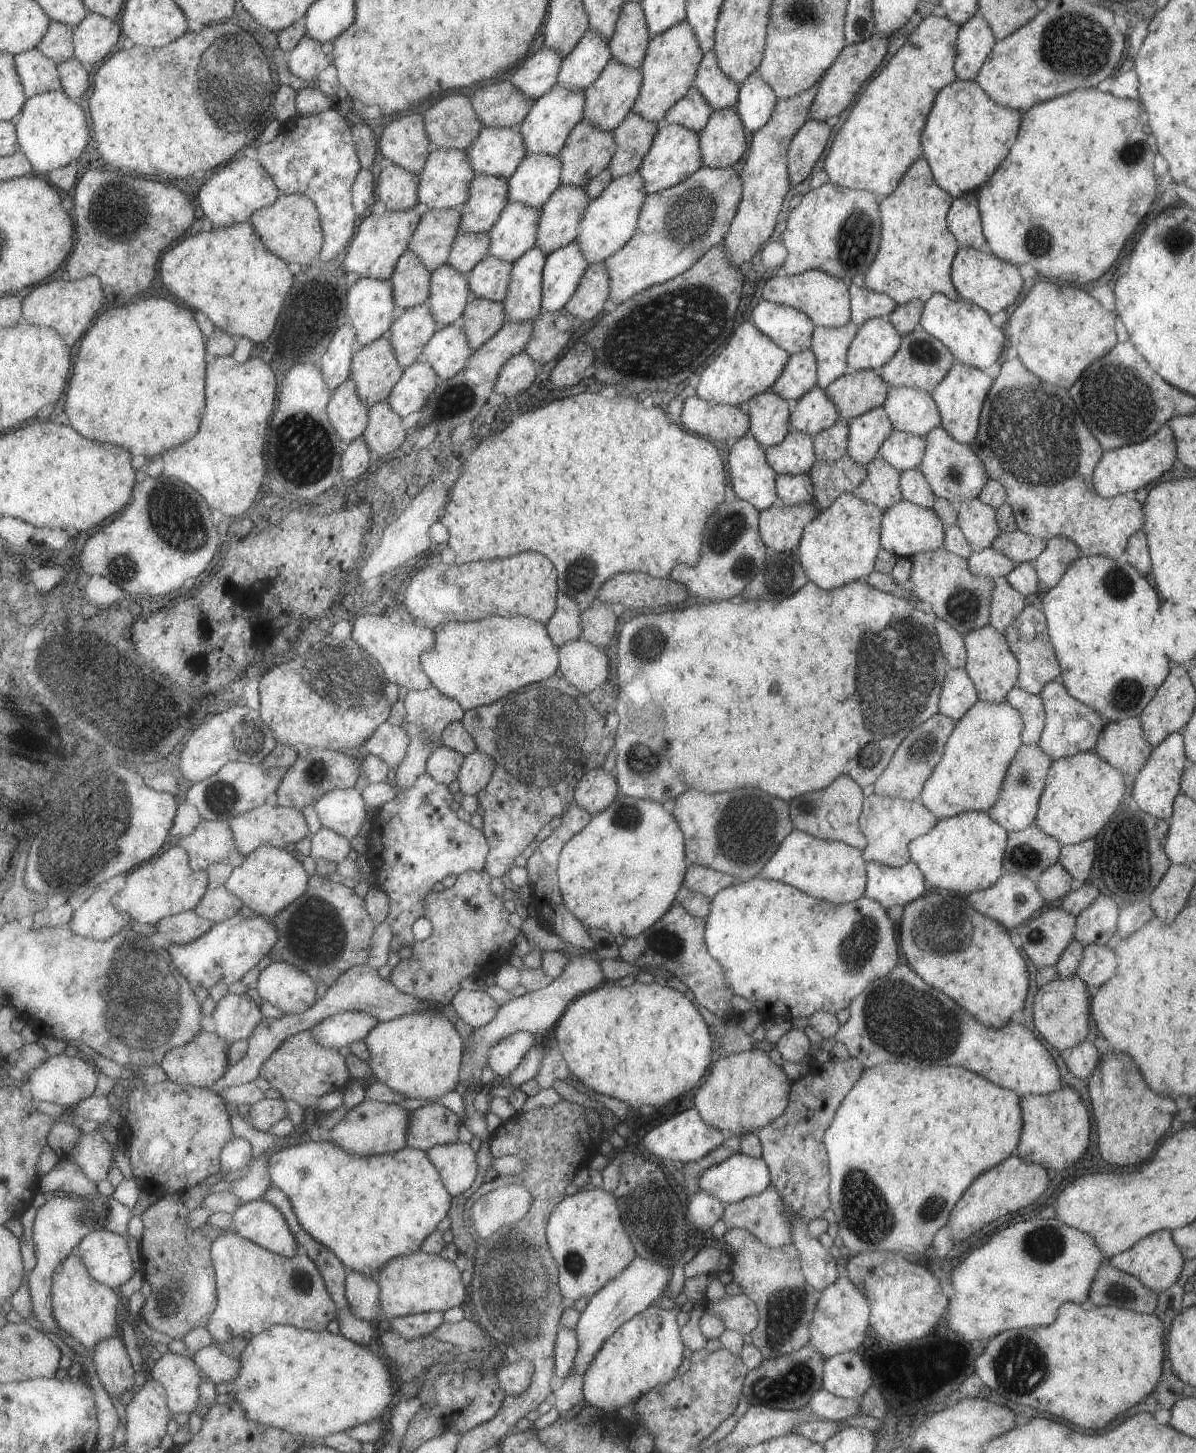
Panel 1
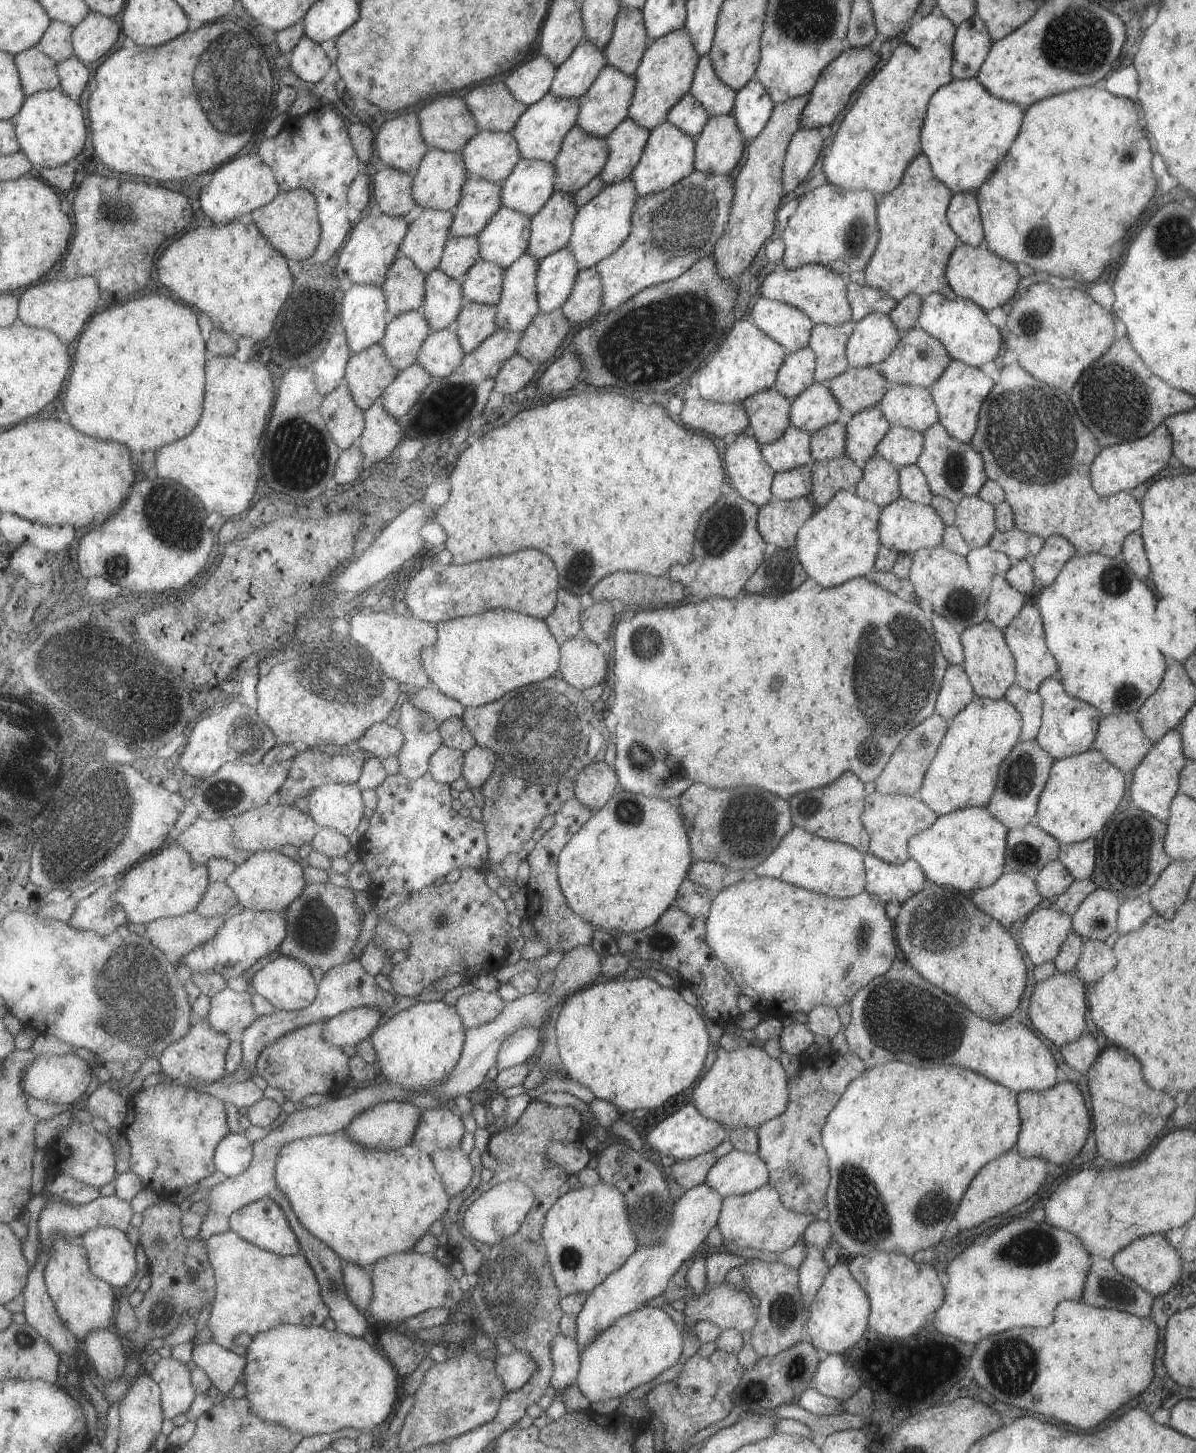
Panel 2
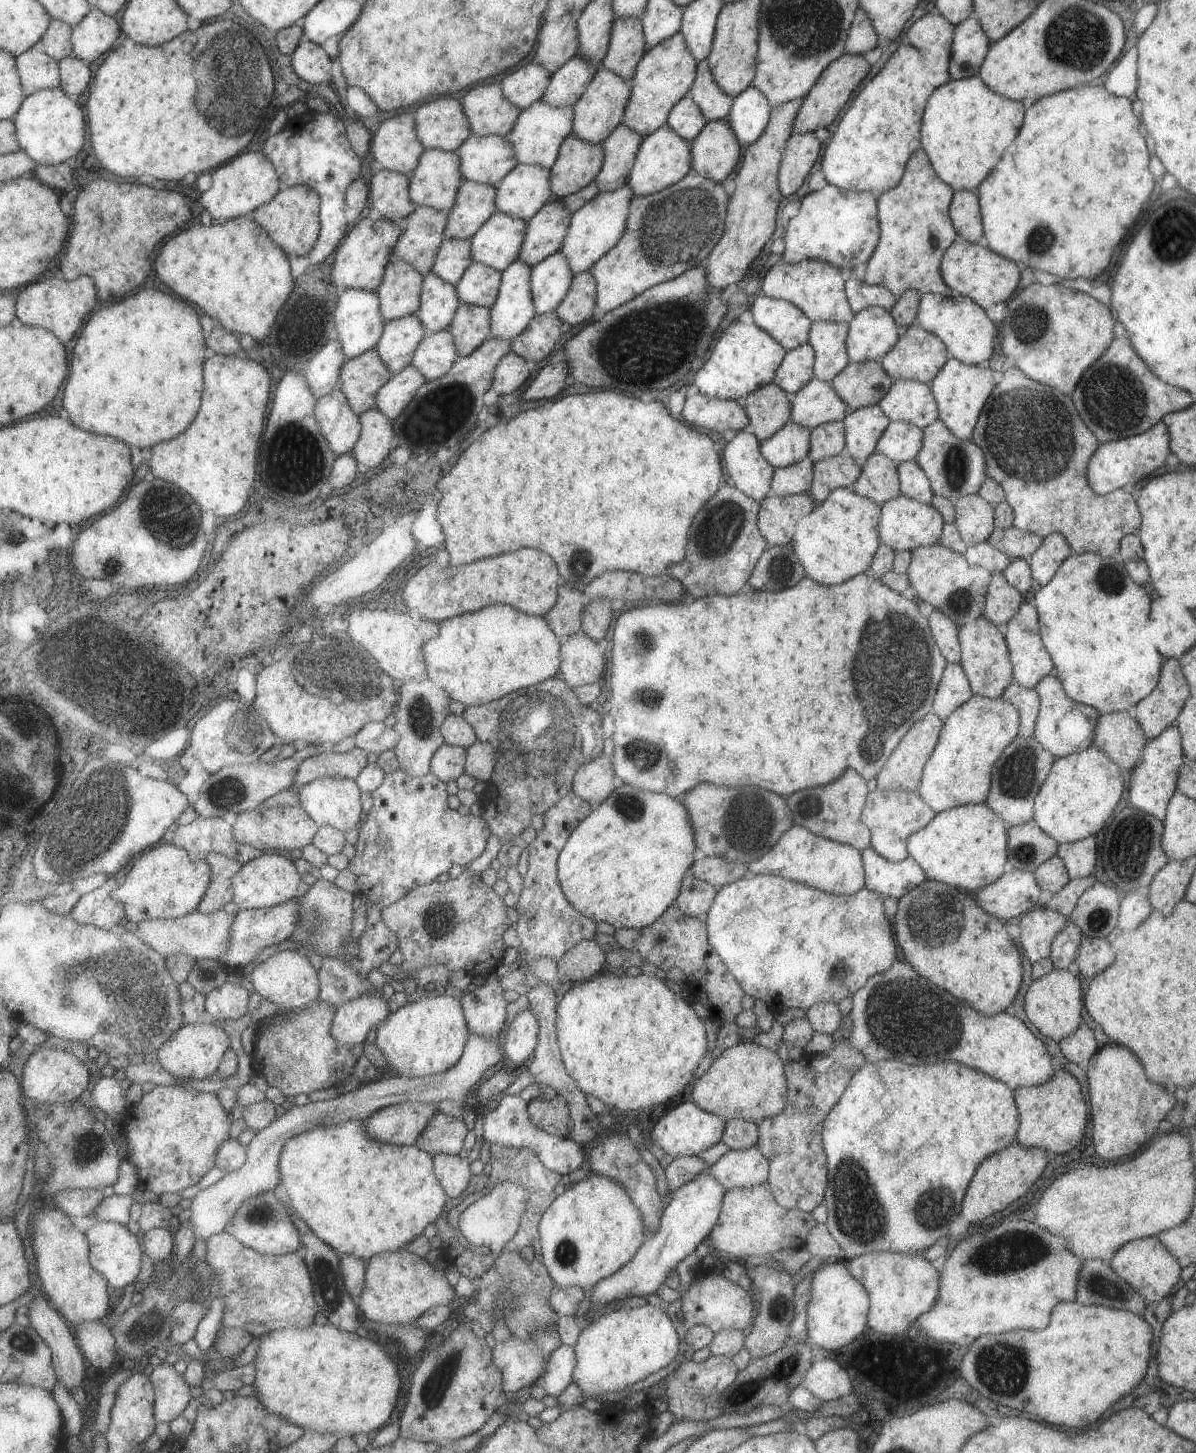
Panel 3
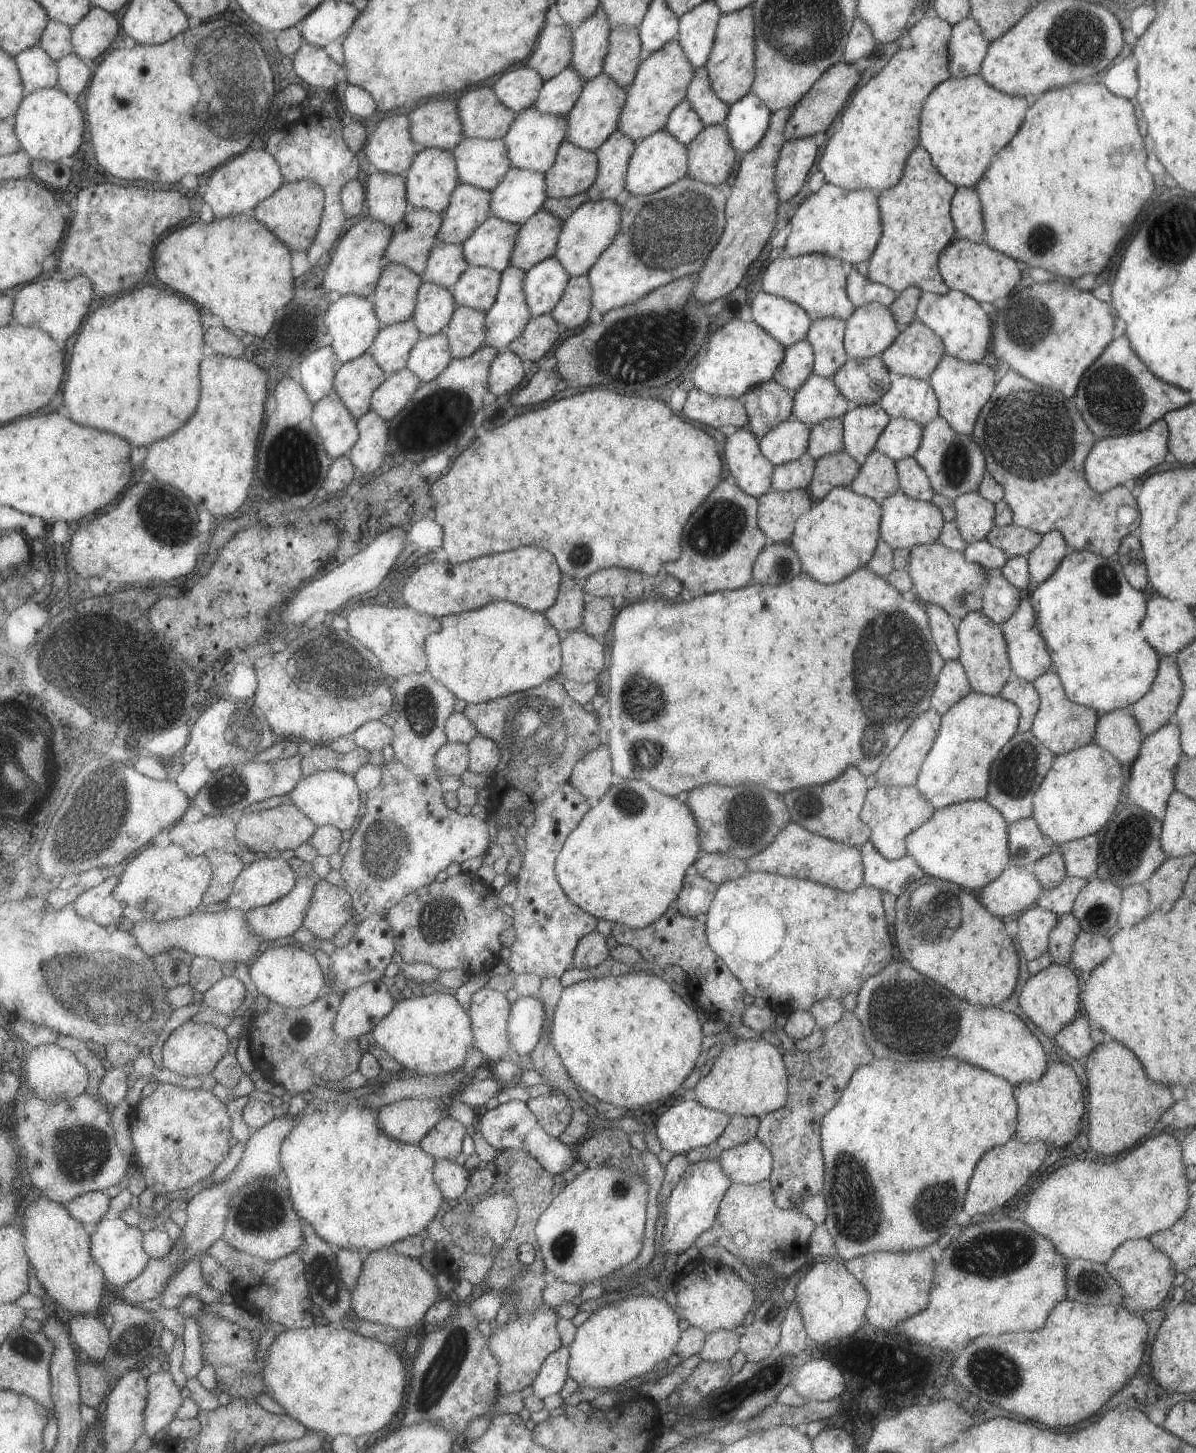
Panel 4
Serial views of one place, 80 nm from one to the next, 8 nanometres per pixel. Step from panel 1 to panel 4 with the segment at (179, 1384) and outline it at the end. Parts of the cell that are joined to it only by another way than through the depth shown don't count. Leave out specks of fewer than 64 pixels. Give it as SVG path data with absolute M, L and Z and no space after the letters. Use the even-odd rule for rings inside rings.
M160 1369L148 1377L150 1397L146 1409L146 1434L155 1436L159 1430L169 1427L184 1405L186 1393L179 1388L169 1370Z

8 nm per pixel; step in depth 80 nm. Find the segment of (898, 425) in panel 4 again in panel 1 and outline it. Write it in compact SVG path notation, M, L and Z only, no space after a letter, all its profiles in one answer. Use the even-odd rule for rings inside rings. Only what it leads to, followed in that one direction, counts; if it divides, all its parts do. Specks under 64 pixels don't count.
M893 429L892 433L881 443L878 457L901 472L918 468L925 448L925 438Z

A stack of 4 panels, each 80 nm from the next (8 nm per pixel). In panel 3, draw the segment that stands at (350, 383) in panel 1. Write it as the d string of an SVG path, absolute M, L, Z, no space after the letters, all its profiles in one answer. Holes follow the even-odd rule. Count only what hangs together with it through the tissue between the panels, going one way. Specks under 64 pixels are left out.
M342 388L318 399L316 417L337 456L354 450L362 424Z

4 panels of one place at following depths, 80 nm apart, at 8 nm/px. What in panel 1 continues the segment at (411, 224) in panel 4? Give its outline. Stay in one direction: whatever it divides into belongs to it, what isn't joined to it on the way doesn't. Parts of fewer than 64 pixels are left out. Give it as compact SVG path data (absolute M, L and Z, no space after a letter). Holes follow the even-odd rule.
M430 209L422 216L419 228L410 242L410 250L418 254L425 266L435 272L449 260L459 237L462 214L454 209Z

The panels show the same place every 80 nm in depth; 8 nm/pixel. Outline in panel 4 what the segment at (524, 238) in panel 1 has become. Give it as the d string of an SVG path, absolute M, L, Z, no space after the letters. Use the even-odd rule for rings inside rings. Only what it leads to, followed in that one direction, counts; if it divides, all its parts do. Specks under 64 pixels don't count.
M490 216L463 243L467 262L497 272L510 266L520 225Z

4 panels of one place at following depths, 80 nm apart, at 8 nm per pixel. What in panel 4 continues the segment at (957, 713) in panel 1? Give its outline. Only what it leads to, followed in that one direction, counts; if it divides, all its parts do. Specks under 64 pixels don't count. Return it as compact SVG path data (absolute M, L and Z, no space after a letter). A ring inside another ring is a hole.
M945 661L939 671L930 698L930 708L939 716L945 714L953 704L972 692L962 664L957 661Z

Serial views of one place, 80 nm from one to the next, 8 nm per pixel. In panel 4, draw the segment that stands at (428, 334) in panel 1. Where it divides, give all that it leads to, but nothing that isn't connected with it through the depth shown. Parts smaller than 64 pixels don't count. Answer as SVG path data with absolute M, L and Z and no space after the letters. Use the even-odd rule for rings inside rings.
M416 320L384 326L373 343L371 353L388 376L408 367L415 345L423 338Z

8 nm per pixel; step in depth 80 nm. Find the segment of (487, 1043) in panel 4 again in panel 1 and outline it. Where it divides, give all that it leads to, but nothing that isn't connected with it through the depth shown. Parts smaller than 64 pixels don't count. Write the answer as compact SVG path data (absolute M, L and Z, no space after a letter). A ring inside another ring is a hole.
M461 989L453 999L452 1005L457 1014L471 1028L487 1025L496 1016L497 1004L482 990Z

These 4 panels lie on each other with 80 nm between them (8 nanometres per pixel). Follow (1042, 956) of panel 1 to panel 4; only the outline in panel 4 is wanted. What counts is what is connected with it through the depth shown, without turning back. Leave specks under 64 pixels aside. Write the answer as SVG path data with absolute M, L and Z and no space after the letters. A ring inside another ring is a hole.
M1033 906L1025 909L1016 920L1017 948L1028 961L1048 950L1048 936L1057 924L1058 915Z

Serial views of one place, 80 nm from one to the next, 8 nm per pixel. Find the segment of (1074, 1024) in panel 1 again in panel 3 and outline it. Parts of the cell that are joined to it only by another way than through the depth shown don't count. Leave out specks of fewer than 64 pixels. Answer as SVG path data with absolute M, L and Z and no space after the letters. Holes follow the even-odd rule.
M1055 968L1028 986L1024 998L1024 1009L1029 1022L1047 1038L1058 1042L1073 1033L1076 1028L1087 1020L1084 1013L1083 993L1079 979L1066 970Z

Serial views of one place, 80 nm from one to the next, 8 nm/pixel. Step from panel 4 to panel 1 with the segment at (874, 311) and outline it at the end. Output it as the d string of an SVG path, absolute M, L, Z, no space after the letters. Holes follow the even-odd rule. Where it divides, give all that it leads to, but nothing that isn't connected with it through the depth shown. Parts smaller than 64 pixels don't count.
M887 318L867 319L849 343L846 363L851 370L877 371L897 352L901 339Z

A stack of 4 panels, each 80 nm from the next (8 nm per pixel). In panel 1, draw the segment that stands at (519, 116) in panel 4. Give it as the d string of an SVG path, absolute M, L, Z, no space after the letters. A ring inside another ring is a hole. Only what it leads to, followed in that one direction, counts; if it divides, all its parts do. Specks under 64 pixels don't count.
M557 82L534 103L518 130L524 140L527 154L545 153L546 155L559 154L565 144L569 131L583 116L583 105L585 100L584 90L563 89Z

